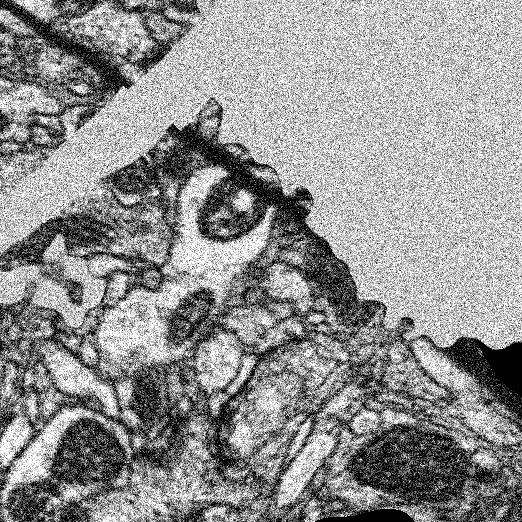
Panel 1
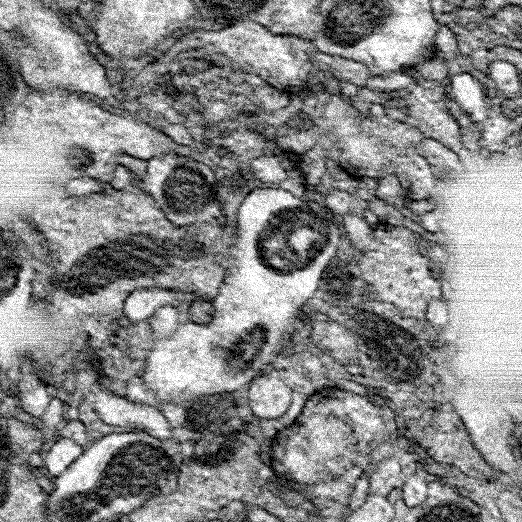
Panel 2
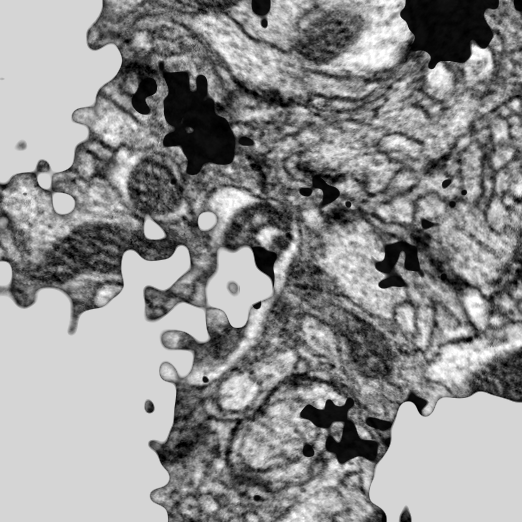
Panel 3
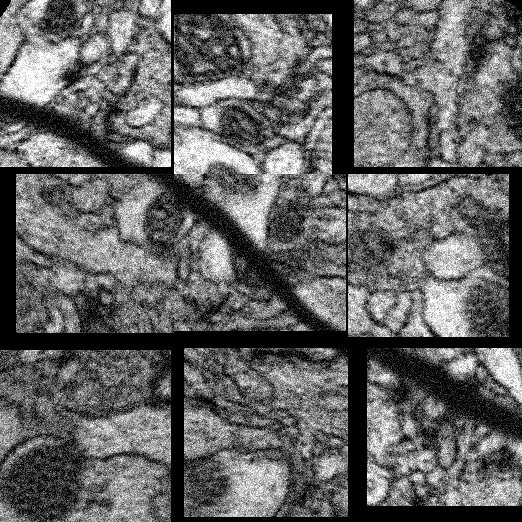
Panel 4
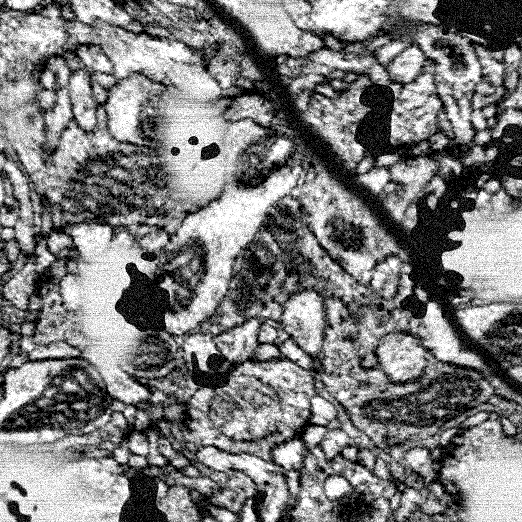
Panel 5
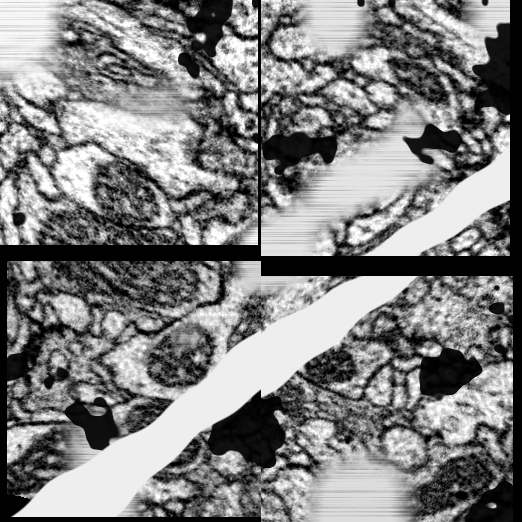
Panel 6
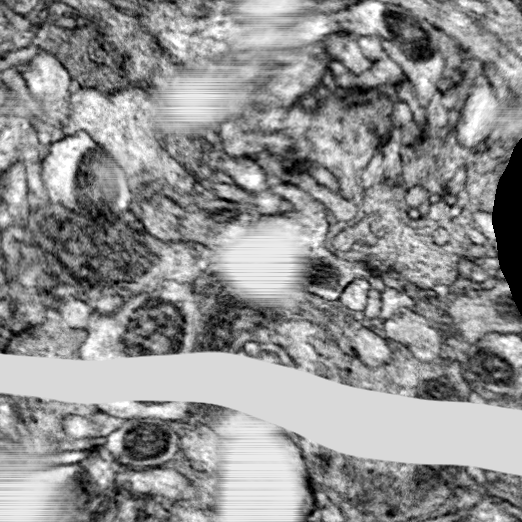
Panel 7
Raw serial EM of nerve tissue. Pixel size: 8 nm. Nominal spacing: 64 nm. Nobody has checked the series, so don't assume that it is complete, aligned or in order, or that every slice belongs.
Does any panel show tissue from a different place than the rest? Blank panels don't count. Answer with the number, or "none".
none

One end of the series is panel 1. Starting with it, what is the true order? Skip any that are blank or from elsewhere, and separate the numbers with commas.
1, 2, 3, 4, 5, 6, 7

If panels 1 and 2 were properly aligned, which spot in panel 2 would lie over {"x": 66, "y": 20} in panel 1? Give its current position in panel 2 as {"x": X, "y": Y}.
{"x": 200, "y": 35}

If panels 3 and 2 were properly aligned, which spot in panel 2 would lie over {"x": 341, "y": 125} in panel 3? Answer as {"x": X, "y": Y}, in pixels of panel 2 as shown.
{"x": 377, "y": 119}

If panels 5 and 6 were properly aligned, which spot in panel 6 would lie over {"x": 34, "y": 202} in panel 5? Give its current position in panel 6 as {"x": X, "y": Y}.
{"x": 13, "y": 265}

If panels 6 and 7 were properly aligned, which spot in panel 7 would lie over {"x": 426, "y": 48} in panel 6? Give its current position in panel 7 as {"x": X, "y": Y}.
{"x": 416, "y": 1}

